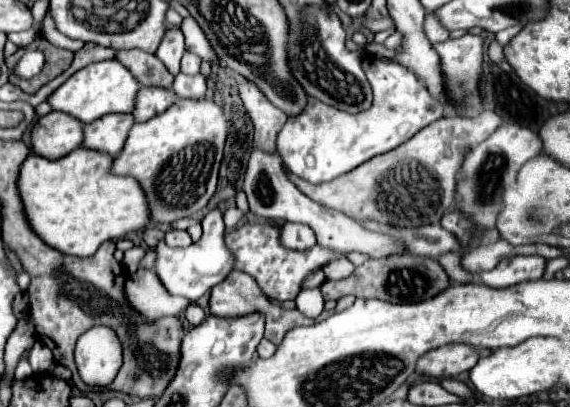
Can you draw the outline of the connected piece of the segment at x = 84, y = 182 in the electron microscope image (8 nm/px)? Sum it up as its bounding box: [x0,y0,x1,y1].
[20,147,152,257]

